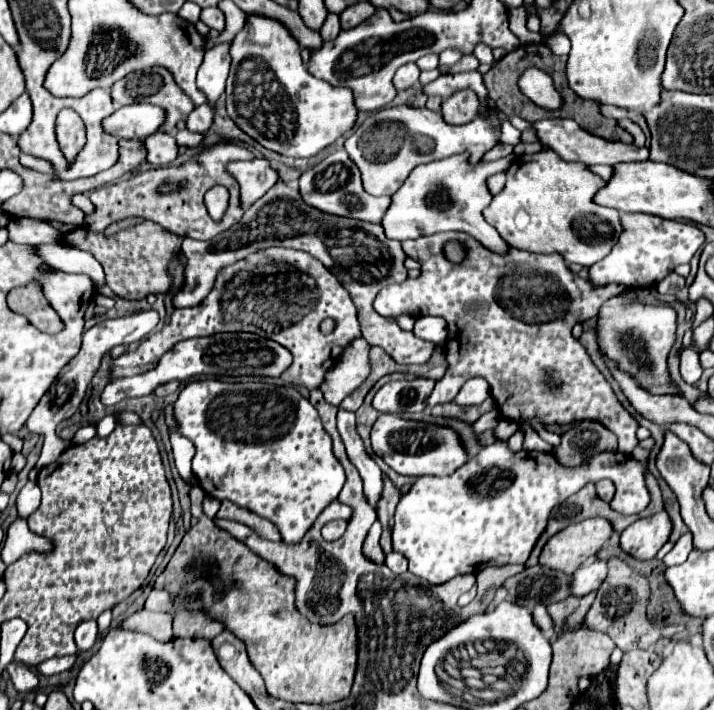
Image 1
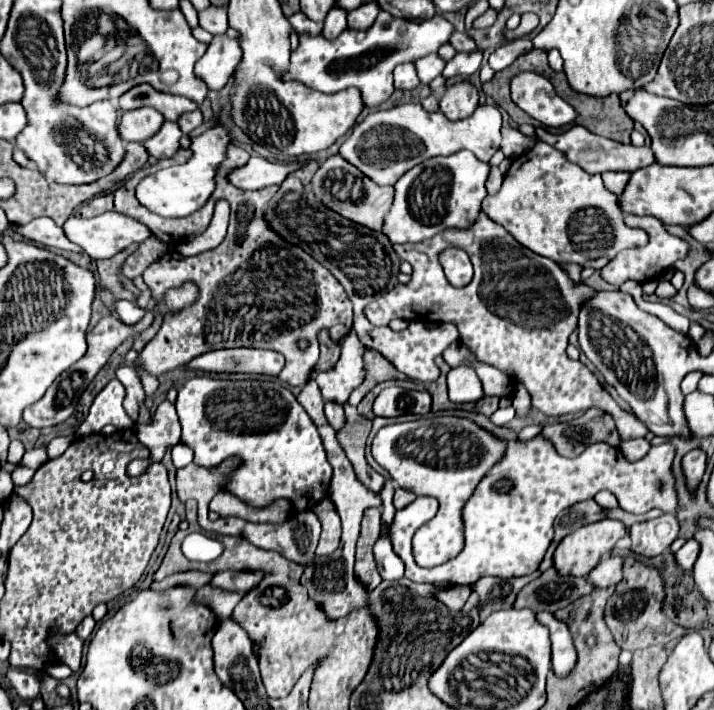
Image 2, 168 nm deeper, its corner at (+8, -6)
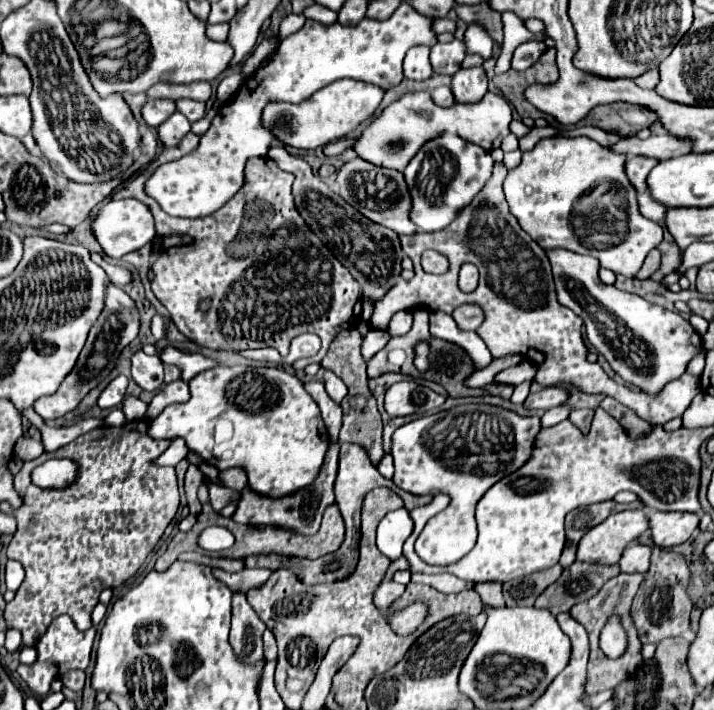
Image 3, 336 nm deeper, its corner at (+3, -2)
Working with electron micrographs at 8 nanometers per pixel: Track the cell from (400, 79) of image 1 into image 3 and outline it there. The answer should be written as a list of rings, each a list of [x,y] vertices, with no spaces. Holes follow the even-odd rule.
[[[413,47],[405,55],[403,61],[403,73],[407,79],[413,81],[425,81],[433,75],[431,63],[429,63],[429,47]]]

